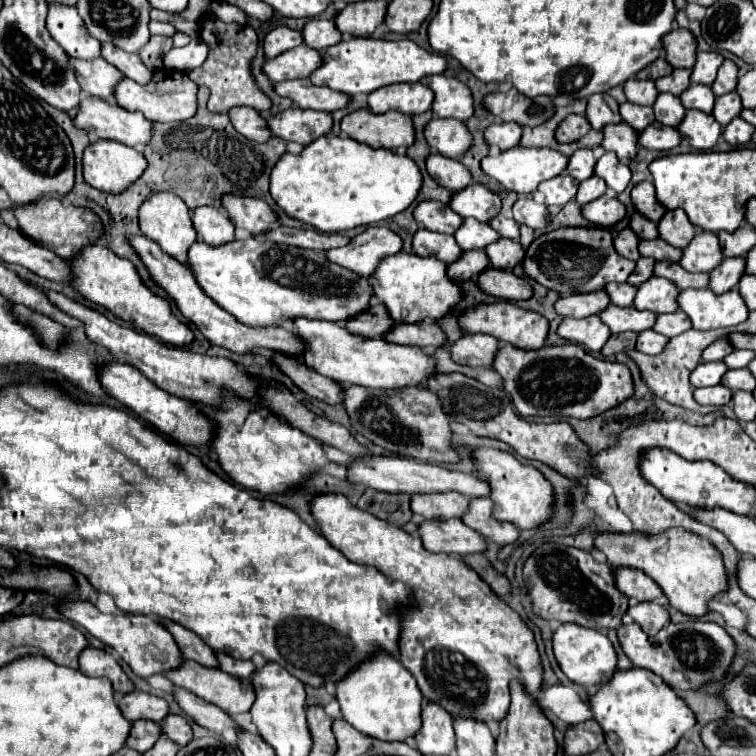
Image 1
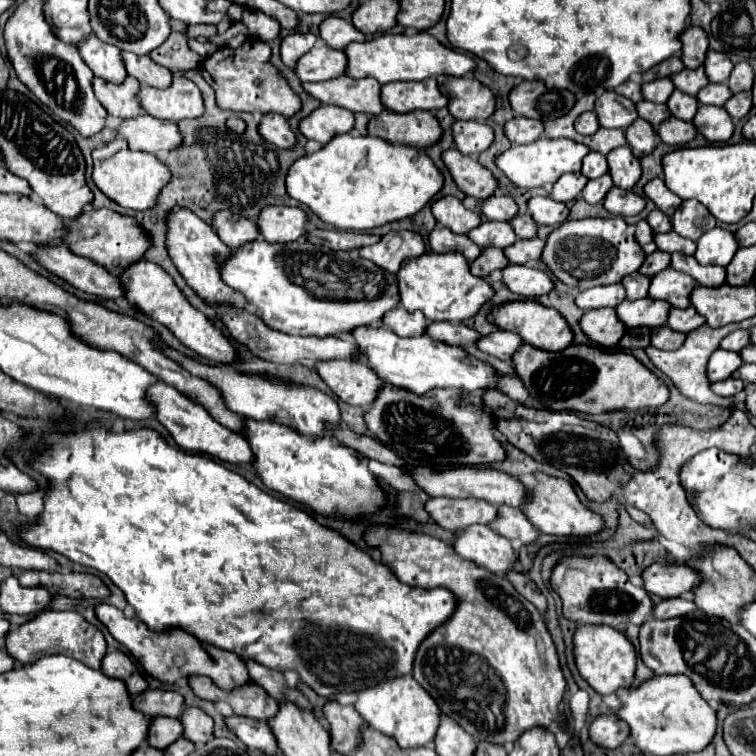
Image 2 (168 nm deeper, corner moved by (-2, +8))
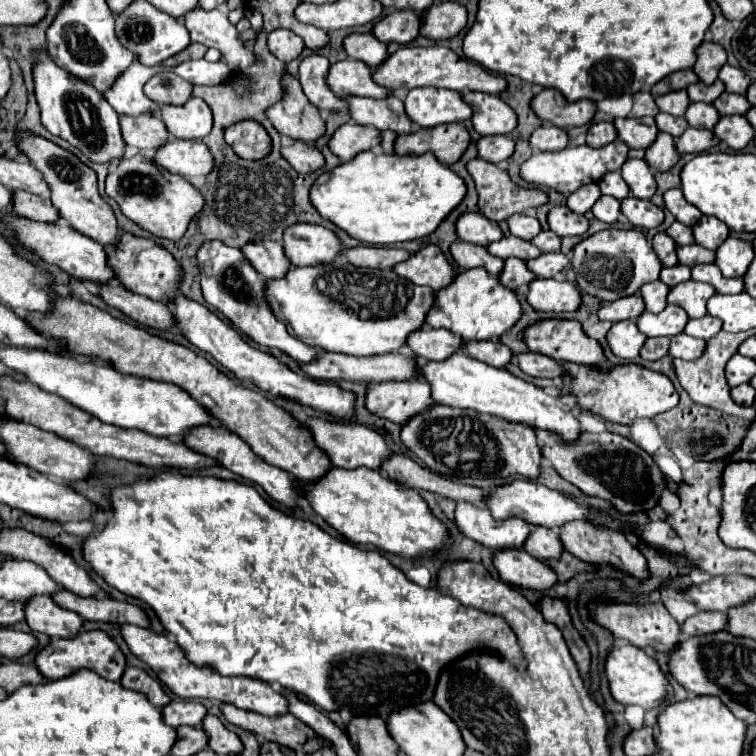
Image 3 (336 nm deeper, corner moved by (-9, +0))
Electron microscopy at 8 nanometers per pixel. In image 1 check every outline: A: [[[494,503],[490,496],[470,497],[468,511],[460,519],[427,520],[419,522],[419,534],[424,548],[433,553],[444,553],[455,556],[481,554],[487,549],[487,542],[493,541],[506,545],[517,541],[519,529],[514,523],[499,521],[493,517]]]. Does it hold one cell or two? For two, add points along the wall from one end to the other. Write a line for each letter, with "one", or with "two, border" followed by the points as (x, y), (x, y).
A: two, border (459, 519), (472, 527), (487, 541)

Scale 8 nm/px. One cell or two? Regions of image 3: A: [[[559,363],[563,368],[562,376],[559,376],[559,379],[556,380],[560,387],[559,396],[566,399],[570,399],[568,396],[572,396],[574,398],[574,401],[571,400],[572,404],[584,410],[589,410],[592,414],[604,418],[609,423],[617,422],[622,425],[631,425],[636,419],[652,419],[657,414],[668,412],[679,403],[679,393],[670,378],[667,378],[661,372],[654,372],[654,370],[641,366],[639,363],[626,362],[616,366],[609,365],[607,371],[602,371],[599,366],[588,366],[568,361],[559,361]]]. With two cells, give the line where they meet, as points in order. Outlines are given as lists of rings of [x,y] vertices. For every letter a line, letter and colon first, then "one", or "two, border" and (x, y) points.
A: one

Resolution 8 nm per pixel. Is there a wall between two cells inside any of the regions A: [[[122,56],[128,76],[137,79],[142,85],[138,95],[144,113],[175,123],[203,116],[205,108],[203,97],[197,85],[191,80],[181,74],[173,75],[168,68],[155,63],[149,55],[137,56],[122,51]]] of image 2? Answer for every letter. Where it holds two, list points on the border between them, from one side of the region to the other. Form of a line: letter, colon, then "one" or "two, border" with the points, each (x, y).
A: two, border (173, 75), (167, 87), (158, 88), (145, 84), (142, 85)

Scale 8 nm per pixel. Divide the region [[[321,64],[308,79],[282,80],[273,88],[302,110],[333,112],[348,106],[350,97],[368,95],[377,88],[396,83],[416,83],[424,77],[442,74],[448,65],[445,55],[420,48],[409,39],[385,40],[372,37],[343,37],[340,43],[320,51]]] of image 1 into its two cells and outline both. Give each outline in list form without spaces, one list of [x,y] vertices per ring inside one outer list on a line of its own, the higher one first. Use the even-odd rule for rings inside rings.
[[[343,37],[340,43],[320,51],[321,64],[308,77],[311,84],[354,97],[396,83],[416,83],[424,77],[442,74],[448,65],[445,55],[420,48],[409,39],[385,40],[372,37]]]
[[[309,79],[282,80],[273,88],[280,97],[287,97],[302,110],[333,112],[348,106],[350,97],[330,88],[311,84]]]

